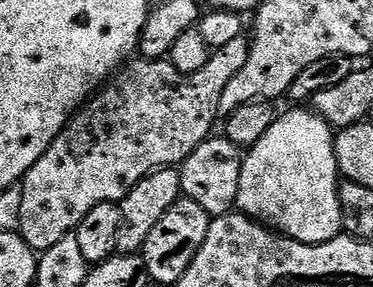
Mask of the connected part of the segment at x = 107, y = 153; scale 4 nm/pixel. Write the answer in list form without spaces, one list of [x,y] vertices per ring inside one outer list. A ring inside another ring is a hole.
[[[241,36],[238,40],[233,40],[231,44],[225,44],[223,48],[215,50],[212,59],[206,64],[206,68],[202,68],[202,72],[183,74],[182,72],[178,72],[178,68],[174,68],[172,63],[167,60],[129,61],[87,105],[77,110],[68,119],[68,125],[52,141],[50,148],[28,169],[27,174],[24,175],[22,185],[19,187],[22,192],[22,212],[20,213],[20,228],[18,233],[20,237],[26,240],[28,247],[37,252],[54,248],[54,244],[58,244],[58,240],[62,240],[67,234],[73,233],[78,228],[78,224],[82,224],[86,213],[91,212],[94,208],[98,208],[98,204],[106,204],[107,202],[119,204],[123,202],[126,195],[146,176],[150,176],[156,170],[167,170],[183,164],[190,156],[190,152],[194,152],[194,148],[198,148],[213,133],[212,125],[218,122],[222,92],[226,89],[226,84],[230,84],[230,80],[234,80],[234,76],[238,76],[238,72],[242,72],[248,56],[250,56],[249,39]]]

